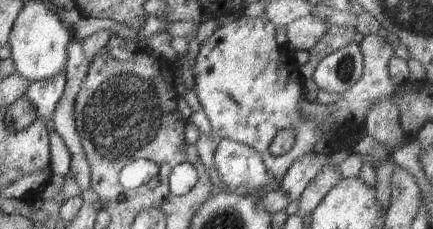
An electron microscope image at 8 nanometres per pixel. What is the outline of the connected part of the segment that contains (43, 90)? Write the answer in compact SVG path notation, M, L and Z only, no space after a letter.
M65 68L55 76L43 81L33 82L26 91L26 96L37 110L37 118L48 122L61 99L66 82Z

